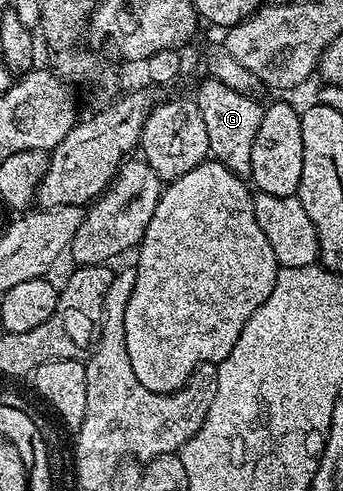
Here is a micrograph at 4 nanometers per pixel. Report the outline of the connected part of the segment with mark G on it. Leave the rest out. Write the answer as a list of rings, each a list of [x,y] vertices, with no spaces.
[[[203,78],[203,83],[198,87],[196,102],[200,109],[200,117],[204,117],[204,130],[208,132],[208,145],[213,162],[227,167],[232,173],[236,173],[245,180],[250,179],[252,173],[252,141],[256,141],[256,129],[260,129],[263,104],[258,104],[257,98],[236,93],[236,89],[228,89],[219,79]]]

